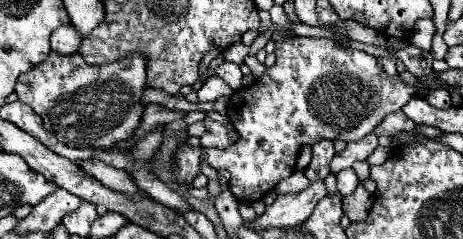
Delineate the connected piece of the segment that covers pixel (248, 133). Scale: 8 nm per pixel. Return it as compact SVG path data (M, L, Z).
M314 37L282 39L282 41L276 41L274 55L276 55L276 63L264 71L260 83L256 81L254 85L236 91L230 99L228 115L240 139L222 151L202 146L190 147L188 143L182 143L176 151L174 165L172 165L172 171L178 183L190 185L194 177L200 173L200 159L204 159L210 167L228 169L232 173L230 189L238 201L254 203L262 199L268 191L272 191L282 179L294 173L296 157L304 145L314 145L320 139L358 141L364 135L372 133L372 129L388 113L402 109L414 95L414 89L402 83L400 77L386 75L372 55L358 49L344 49L332 39L314 39Z

